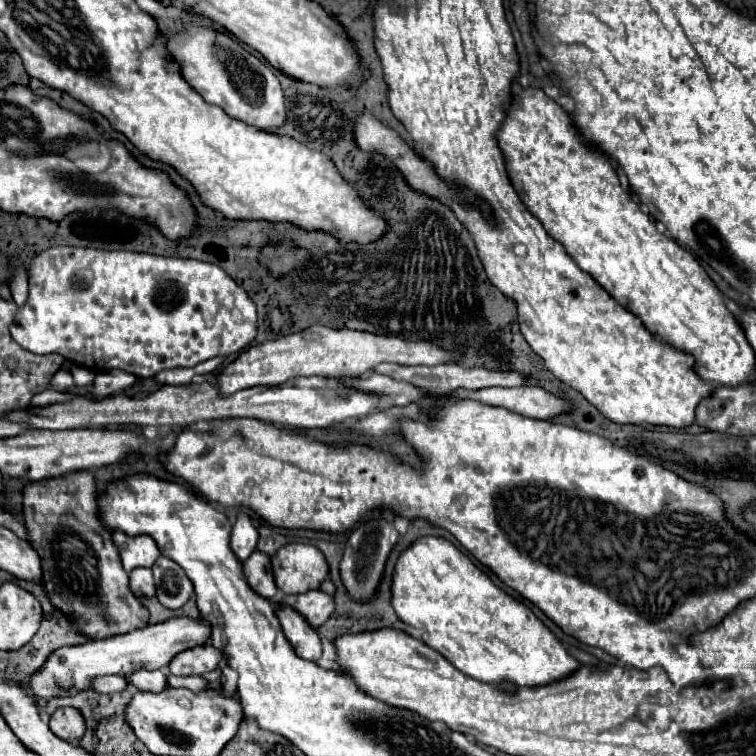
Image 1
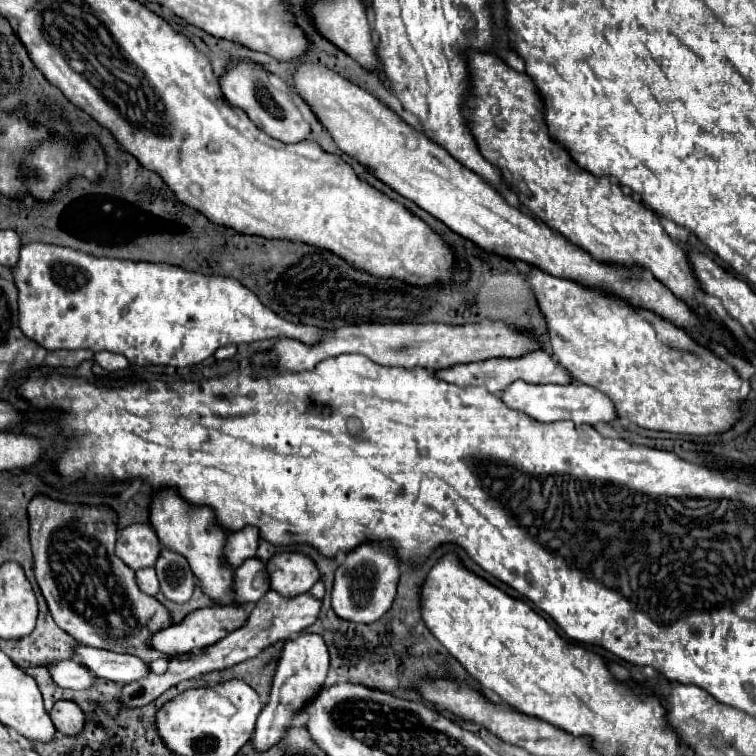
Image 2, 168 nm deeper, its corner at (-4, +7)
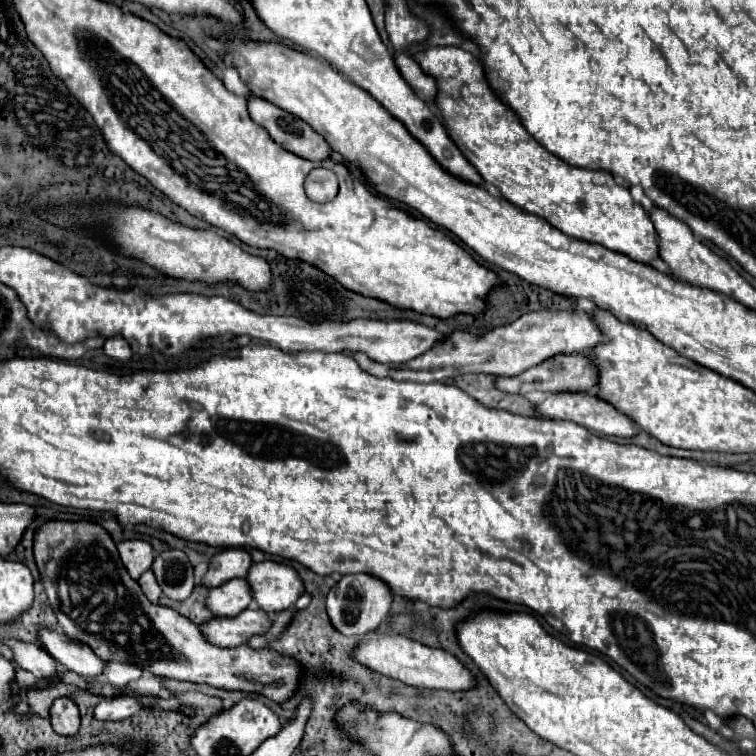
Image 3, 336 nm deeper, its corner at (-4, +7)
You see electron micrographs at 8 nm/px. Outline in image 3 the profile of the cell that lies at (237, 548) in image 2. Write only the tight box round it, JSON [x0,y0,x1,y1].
[202,550,252,588]

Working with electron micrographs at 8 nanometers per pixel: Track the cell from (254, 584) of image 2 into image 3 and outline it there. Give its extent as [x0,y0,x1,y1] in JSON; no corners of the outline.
[206,580,252,618]

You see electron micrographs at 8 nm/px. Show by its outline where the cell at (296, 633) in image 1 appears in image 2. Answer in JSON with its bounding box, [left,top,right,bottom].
[254,634,328,750]

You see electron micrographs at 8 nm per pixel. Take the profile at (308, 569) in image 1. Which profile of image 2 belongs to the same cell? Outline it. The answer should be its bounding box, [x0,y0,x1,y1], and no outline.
[266,550,320,596]

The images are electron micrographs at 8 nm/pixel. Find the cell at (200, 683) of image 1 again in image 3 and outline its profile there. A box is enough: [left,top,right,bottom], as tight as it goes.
[102,662,142,688]

